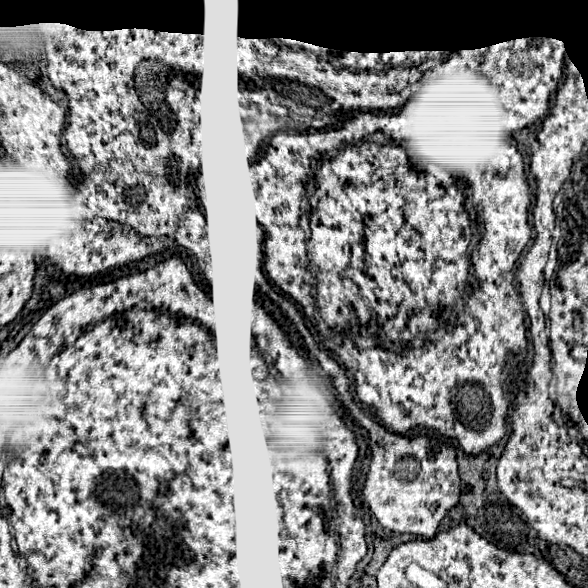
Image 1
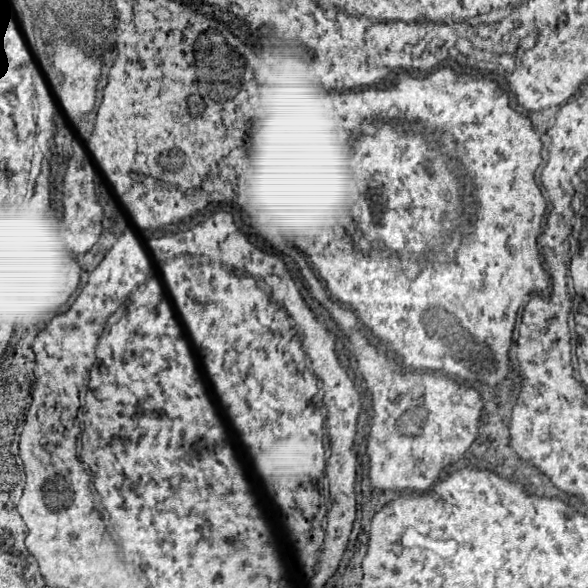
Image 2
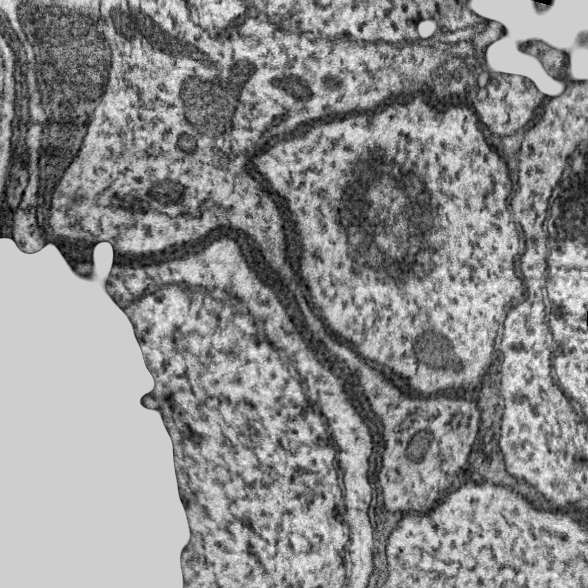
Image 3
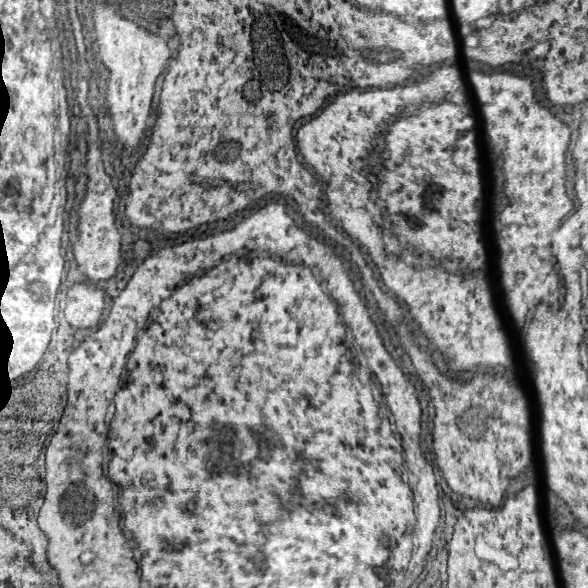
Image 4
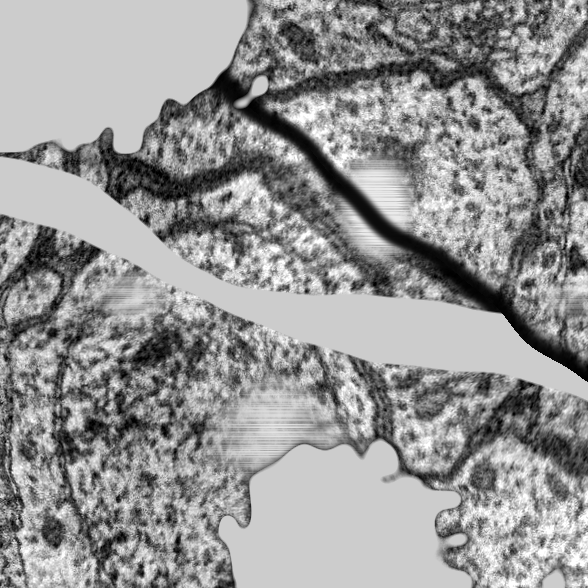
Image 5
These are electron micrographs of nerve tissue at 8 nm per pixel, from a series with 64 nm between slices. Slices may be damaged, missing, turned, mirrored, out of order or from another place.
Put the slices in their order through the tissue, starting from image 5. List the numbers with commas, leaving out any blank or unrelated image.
5, 3, 2, 4, 1

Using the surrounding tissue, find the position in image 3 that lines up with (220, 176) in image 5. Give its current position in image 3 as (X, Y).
(200, 243)

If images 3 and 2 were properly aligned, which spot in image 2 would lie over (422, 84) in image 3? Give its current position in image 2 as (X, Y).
(442, 63)

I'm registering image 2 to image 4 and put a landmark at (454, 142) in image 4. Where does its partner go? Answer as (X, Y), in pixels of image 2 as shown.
(400, 151)

